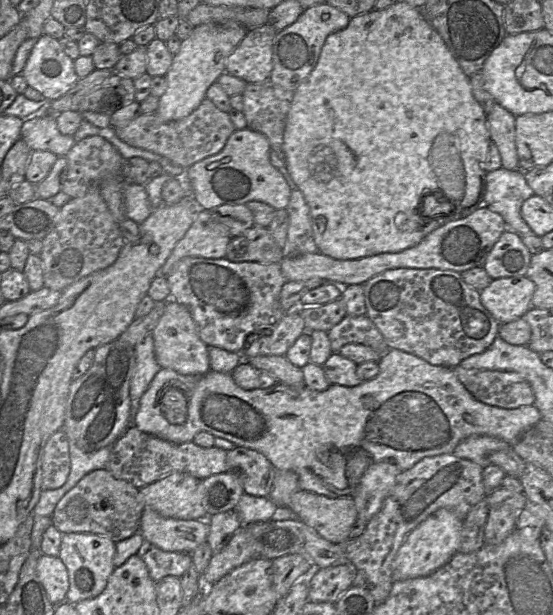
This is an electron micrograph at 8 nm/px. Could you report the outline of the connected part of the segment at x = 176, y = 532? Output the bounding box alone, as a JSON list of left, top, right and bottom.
[139,508,210,553]

